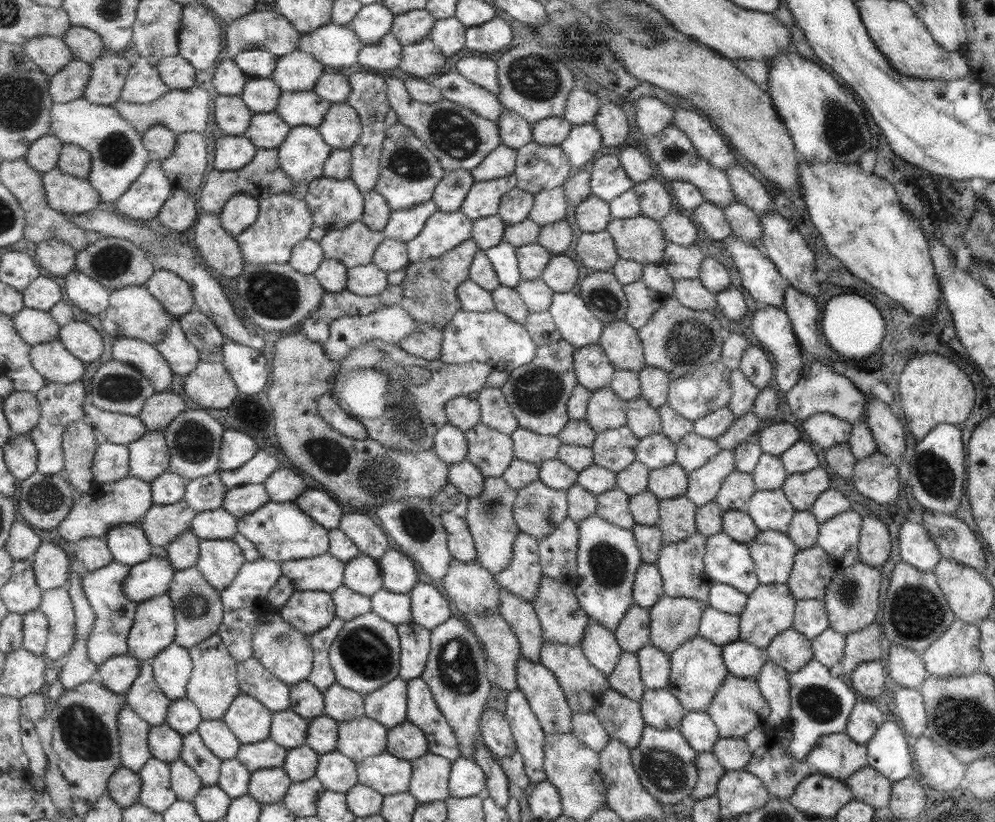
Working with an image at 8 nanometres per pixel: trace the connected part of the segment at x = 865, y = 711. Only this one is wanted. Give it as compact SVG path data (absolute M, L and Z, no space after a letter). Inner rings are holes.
M864 701L856 702L852 709L843 731L853 742L865 745L884 718L874 705Z

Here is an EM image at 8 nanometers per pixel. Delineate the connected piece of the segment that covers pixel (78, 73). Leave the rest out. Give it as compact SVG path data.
M73 59L60 73L53 75L50 94L55 103L71 102L86 94L92 77L91 63Z

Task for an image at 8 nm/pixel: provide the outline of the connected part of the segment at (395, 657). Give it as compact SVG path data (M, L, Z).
M365 613L346 621L340 636L332 644L330 662L336 671L336 682L364 696L400 676L402 644L396 624L381 618L381 615Z

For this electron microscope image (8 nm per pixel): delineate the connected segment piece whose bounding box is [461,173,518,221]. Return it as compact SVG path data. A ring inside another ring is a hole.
M515 173L495 180L476 181L465 199L461 211L473 221L497 215L500 212L504 194L507 194L517 186L518 178Z

